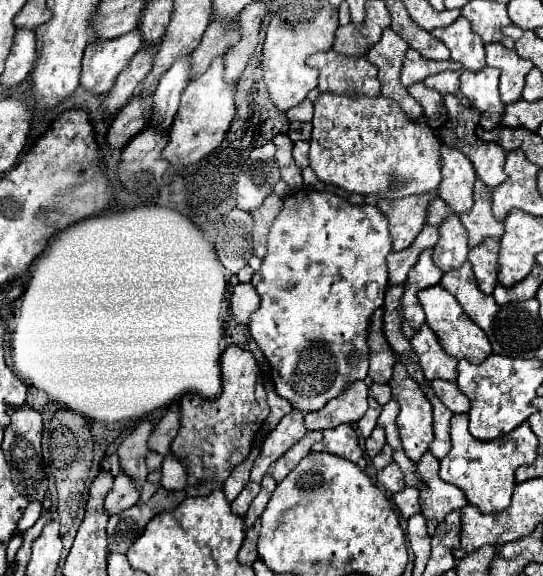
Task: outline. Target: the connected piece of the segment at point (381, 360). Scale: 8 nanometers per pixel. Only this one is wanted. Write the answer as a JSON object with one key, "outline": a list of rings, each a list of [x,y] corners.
{"outline":[[[379,307],[373,317],[371,317],[371,327],[369,327],[369,337],[367,337],[371,355],[371,367],[369,367],[369,377],[375,383],[387,383],[393,375],[393,367],[397,363],[397,355],[393,353],[389,341],[383,335],[383,307]]]}

